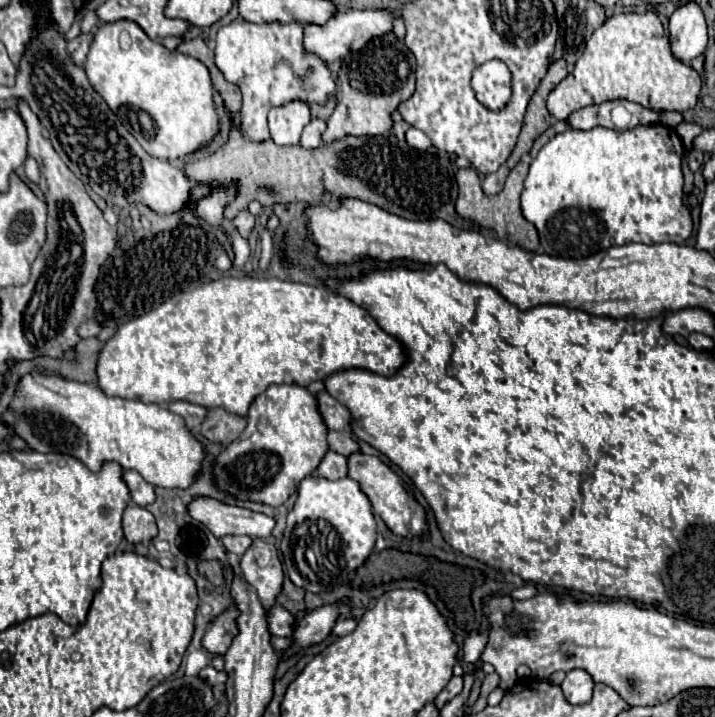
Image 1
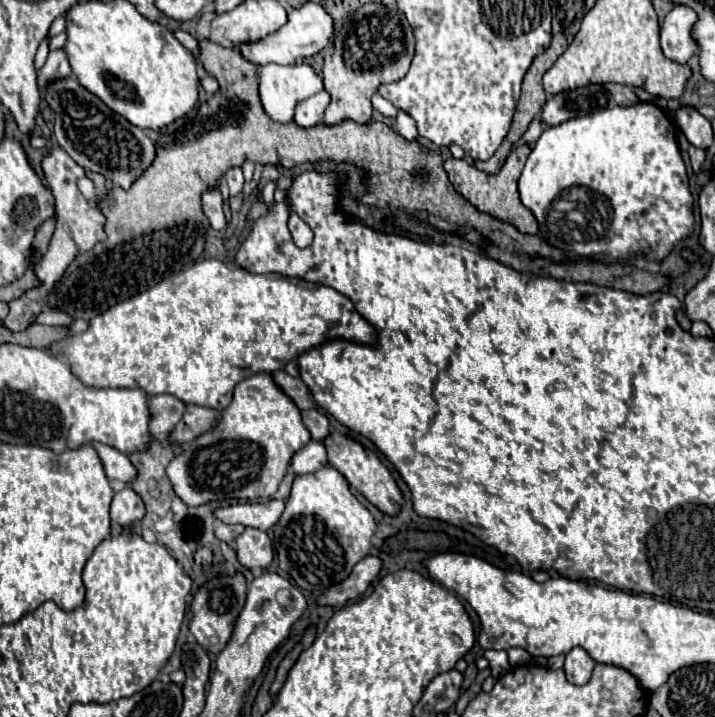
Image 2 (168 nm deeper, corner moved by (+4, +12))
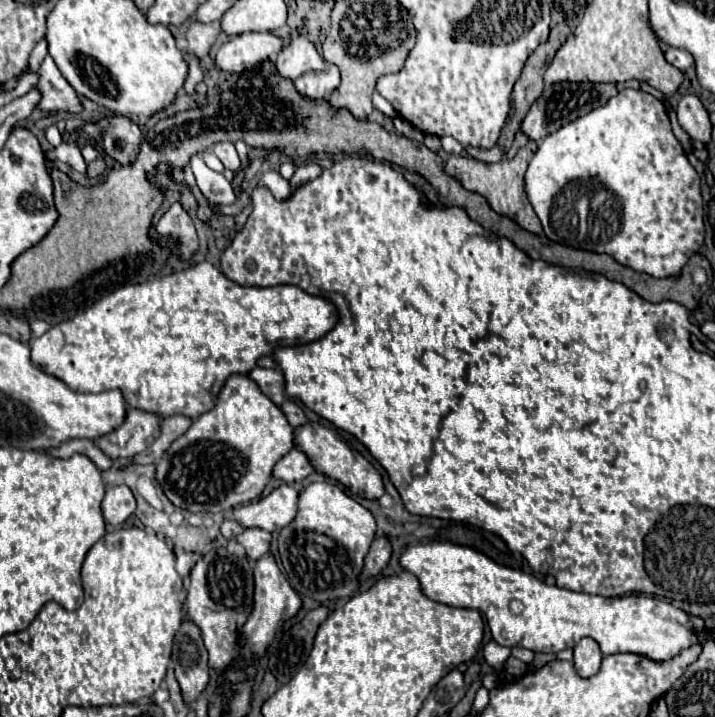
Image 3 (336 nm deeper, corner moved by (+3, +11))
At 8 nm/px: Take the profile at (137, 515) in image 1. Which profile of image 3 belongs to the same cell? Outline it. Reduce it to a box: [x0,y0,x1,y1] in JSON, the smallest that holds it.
[101,485,135,525]

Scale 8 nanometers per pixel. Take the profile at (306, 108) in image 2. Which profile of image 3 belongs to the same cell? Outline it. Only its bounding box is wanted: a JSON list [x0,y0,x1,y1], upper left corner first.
[295,65,339,97]

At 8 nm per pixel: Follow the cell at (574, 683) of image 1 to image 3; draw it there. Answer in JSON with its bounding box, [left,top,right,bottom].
[573,637,603,677]

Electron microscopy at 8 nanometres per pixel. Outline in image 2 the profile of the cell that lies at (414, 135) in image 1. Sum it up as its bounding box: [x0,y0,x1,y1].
[396,112,418,142]

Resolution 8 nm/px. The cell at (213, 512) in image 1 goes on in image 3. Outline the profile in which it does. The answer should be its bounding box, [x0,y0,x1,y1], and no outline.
[233,485,299,533]

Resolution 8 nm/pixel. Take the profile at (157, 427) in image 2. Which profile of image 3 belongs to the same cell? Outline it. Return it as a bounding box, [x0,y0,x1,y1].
[93,409,159,459]

